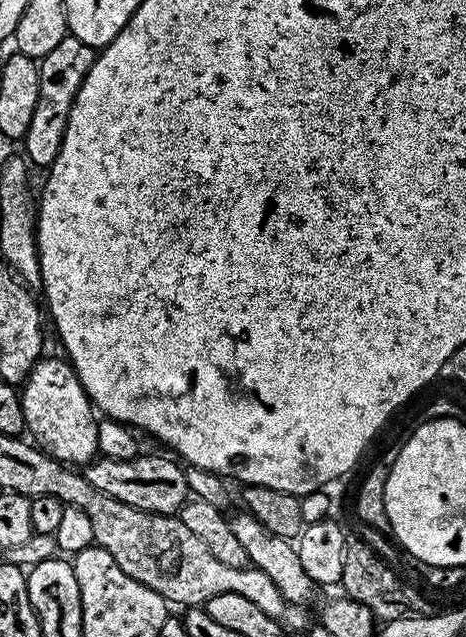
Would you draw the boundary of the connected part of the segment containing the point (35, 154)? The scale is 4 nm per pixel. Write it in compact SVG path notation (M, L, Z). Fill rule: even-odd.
M68 34L63 41L59 41L59 45L55 45L55 49L51 49L51 53L47 53L47 57L39 60L39 101L35 101L35 114L31 116L31 125L27 125L23 140L24 158L34 168L48 169L55 161L63 145L63 133L67 129L71 105L97 57L98 52L94 47Z

